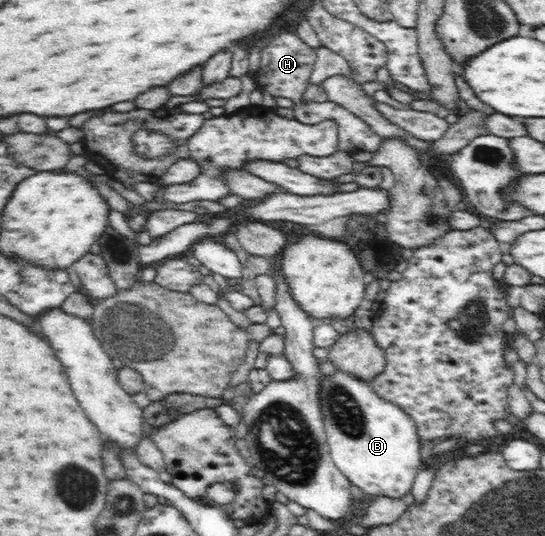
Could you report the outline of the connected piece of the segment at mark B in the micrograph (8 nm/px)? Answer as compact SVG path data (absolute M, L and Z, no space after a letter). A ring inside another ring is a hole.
M335 369L332 374L322 374L320 386L320 409L325 413L325 431L335 465L361 493L394 497L409 505L413 481L424 465L414 419L377 396L370 383L346 372Z

